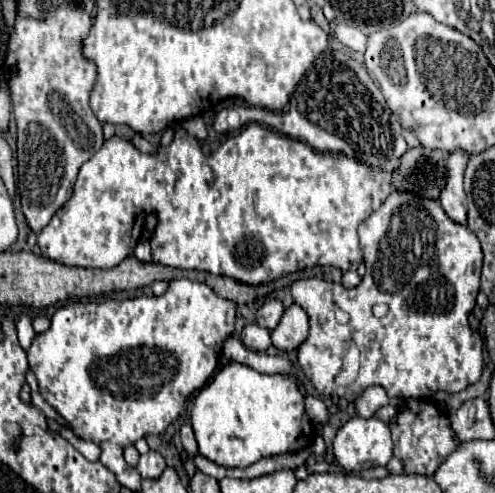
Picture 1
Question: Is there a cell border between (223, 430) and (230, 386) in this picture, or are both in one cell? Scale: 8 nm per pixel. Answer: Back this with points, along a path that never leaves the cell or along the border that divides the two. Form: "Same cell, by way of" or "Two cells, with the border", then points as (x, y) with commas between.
Same cell, by way of (224, 407)

